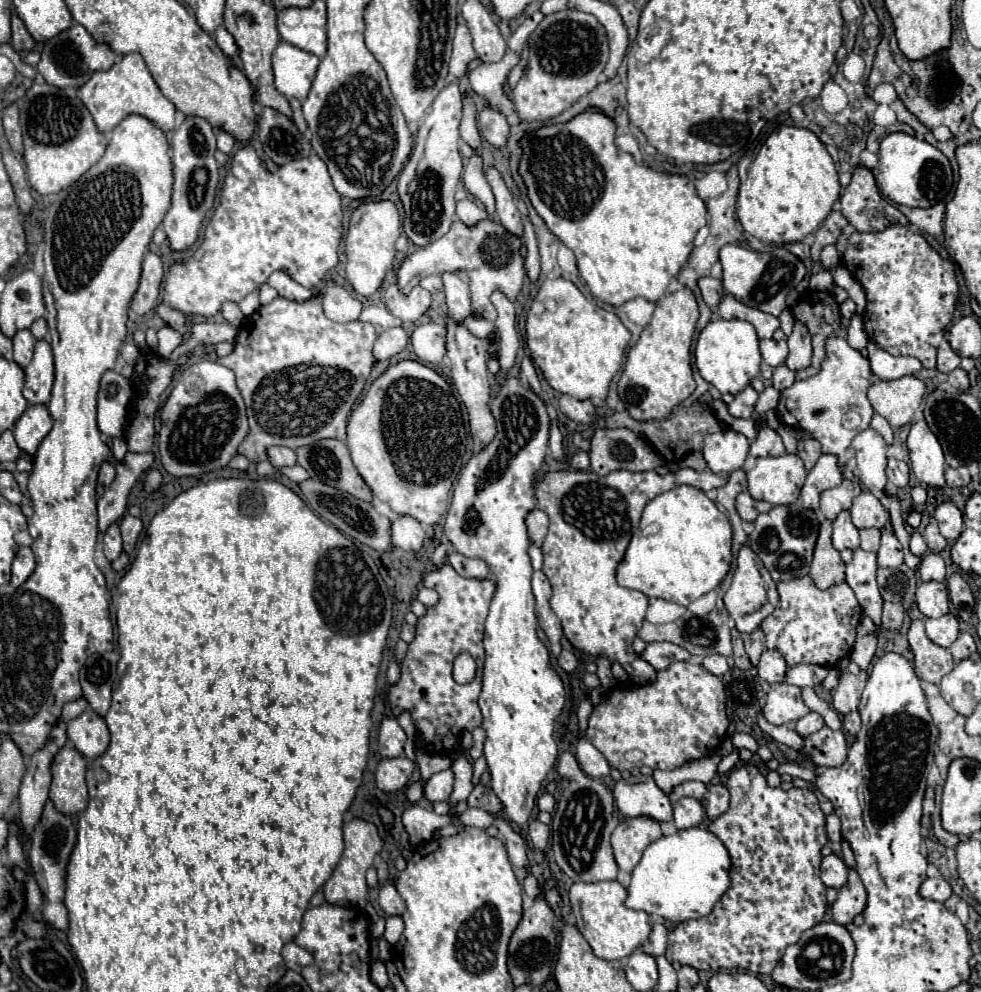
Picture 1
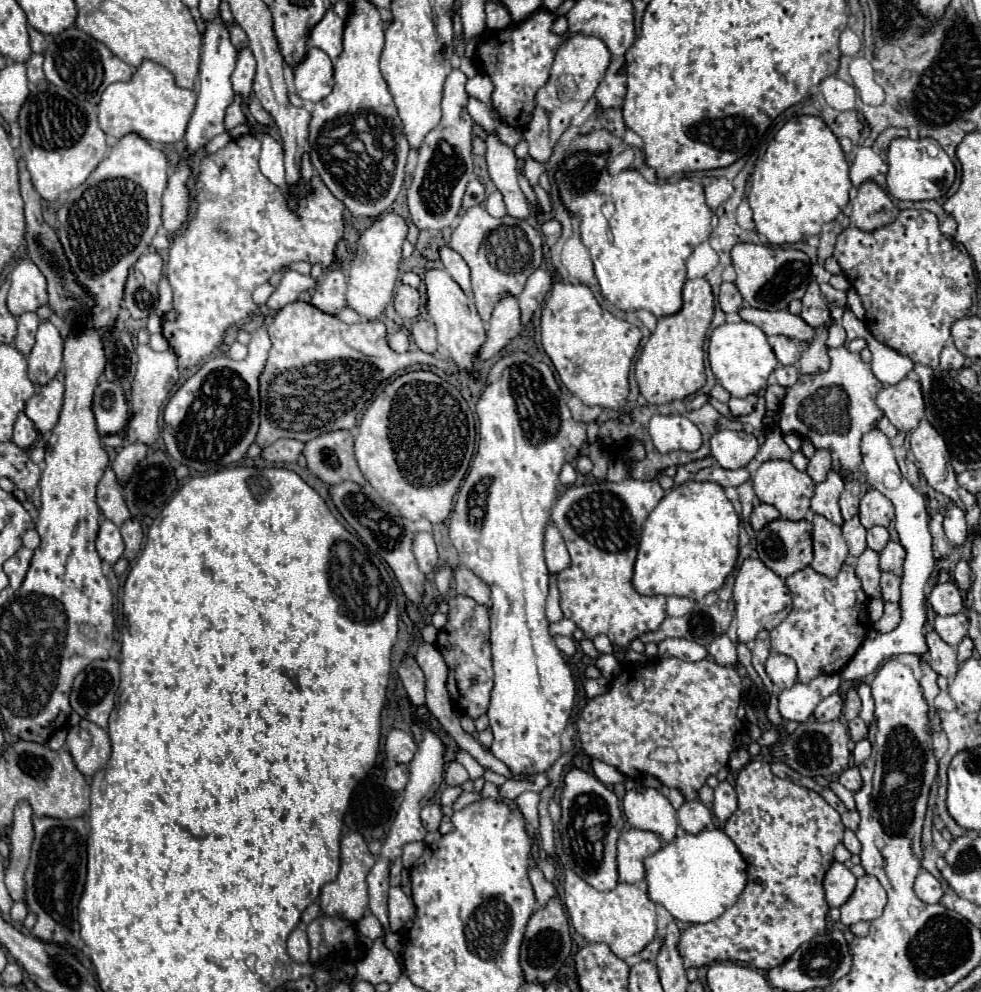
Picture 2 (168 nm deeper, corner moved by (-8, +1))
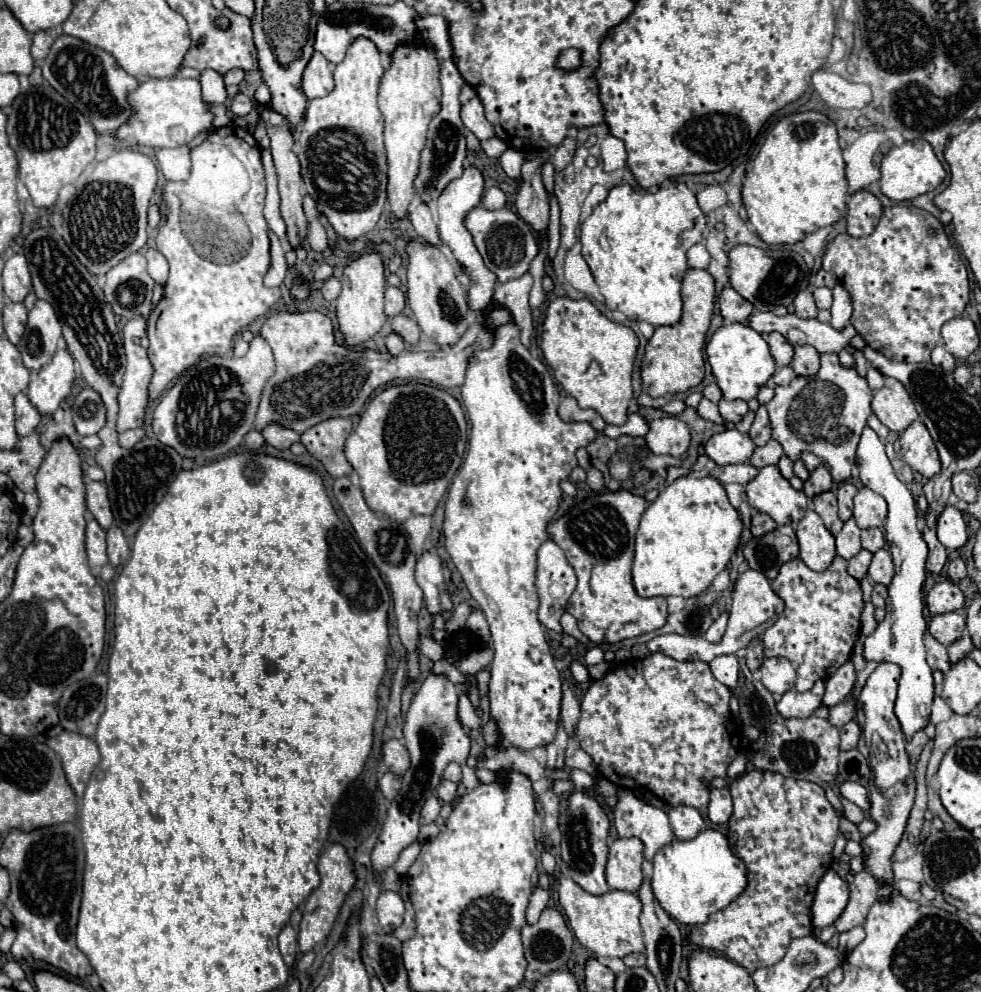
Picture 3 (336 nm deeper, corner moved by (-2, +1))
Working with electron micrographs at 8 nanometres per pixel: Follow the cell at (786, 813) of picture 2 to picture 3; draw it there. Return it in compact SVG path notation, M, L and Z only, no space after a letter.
M769 770L745 772L729 784L729 790L733 796L733 814L727 838L733 854L745 862L749 882L729 906L715 912L705 924L693 926L689 942L705 950L715 950L753 972L761 966L777 964L785 956L791 940L813 934L811 904L815 886L833 864L831 850L839 834L839 818L819 784L785 778Z

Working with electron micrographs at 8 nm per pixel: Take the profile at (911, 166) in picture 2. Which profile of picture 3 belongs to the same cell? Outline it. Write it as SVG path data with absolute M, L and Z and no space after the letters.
M923 139L908 141L903 146L893 146L881 162L881 192L895 200L895 202L903 202L903 200L913 200L921 194L933 192L943 180L945 180L945 168L939 162L939 158L935 156L931 144Z

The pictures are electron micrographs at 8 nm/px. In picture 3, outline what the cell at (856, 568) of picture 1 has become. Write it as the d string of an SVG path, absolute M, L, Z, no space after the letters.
M861 550L857 556L853 556L853 558L849 560L849 574L851 574L855 580L861 582L861 580L867 576L867 570L869 570L871 558L873 558L871 552Z

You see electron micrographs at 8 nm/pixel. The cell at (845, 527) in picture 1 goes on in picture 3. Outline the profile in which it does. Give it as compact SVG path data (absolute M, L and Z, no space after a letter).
M847 520L843 530L837 534L837 554L845 560L851 560L859 550L861 550L861 542L859 542L859 526L855 524L855 520Z

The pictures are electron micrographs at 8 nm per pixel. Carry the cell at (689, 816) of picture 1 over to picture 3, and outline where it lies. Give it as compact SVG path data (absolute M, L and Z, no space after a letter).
M691 806L671 808L669 820L671 820L671 828L679 840L693 840L705 828L705 820L701 818L699 810L691 808Z

